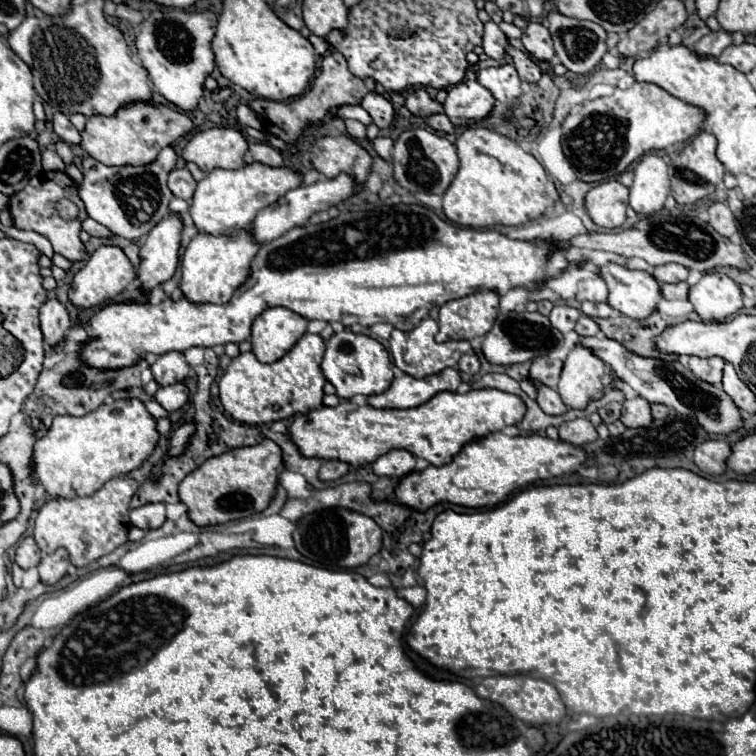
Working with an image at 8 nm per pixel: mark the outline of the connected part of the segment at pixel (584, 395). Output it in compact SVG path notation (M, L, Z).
M576 345L568 355L568 359L564 361L558 393L570 409L586 409L590 401L600 399L604 395L604 377L606 377L606 365L590 349Z

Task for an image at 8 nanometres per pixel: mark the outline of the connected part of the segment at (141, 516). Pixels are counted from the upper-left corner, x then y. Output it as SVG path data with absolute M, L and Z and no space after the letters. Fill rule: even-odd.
M164 503L142 505L142 507L130 511L130 521L134 527L144 529L144 531L158 529L166 521L166 507L164 507Z

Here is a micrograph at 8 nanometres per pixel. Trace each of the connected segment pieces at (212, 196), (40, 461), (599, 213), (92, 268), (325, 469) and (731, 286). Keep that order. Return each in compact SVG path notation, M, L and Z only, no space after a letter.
M252 163L236 171L228 169L212 169L196 187L192 205L190 205L190 217L194 219L194 225L202 233L210 235L230 235L238 229L246 229L256 213L264 209L266 205L272 205L280 197L284 197L286 191L296 189L300 185L302 177L294 173L288 167L268 167L262 163Z
M138 399L112 401L84 417L54 417L46 435L34 443L32 483L44 487L50 497L86 497L108 479L138 469L158 437L156 419Z
M608 179L592 187L586 195L586 209L592 221L606 229L616 229L626 219L628 187L616 179Z
M102 245L98 251L94 251L94 255L88 259L88 263L74 275L74 281L68 291L68 299L78 309L92 309L92 307L98 307L102 303L114 299L118 293L122 293L126 289L126 285L130 281L134 281L134 277L136 277L134 267L128 261L128 257L124 255L124 251L114 245Z
M324 461L322 463L322 467L320 467L320 479L322 481L336 481L336 479L340 479L342 475L346 475L346 471L348 471L348 463L344 463L344 461Z
M704 273L698 285L690 287L690 303L702 321L724 321L742 309L740 287L724 273Z

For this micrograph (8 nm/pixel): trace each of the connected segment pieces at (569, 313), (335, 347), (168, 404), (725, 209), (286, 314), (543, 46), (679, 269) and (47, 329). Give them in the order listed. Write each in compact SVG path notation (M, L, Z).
M556 305L556 307L552 309L552 313L548 315L548 319L550 319L550 323L552 323L558 331L568 333L568 331L574 329L574 325L576 325L576 321L578 321L580 315L582 315L582 311L576 309L576 307Z
M350 329L332 335L325 342L326 350L322 371L324 376L334 387L336 395L342 399L350 399L354 395L376 395L390 387L392 383L392 361L388 351L368 335L356 335Z
M174 383L174 385L168 385L168 387L160 387L158 393L154 395L154 399L168 411L178 411L184 407L184 403L188 401L190 397L190 391L184 383Z
M712 203L710 209L710 225L724 237L732 237L736 233L736 219L726 203Z
M270 307L252 325L252 353L262 363L274 363L296 345L306 327L308 319L302 315L286 307Z
M530 23L530 25L524 29L522 45L524 45L524 49L530 53L530 57L532 57L534 61L552 63L552 59L554 59L554 47L552 47L550 31L548 31L544 25L540 25L540 23Z
M666 263L666 265L656 267L652 275L658 283L678 283L678 281L686 281L688 269L678 263Z
M48 299L42 307L40 307L40 327L44 333L44 341L52 347L60 345L66 331L72 327L68 311L64 309L62 303L58 303L56 299Z

